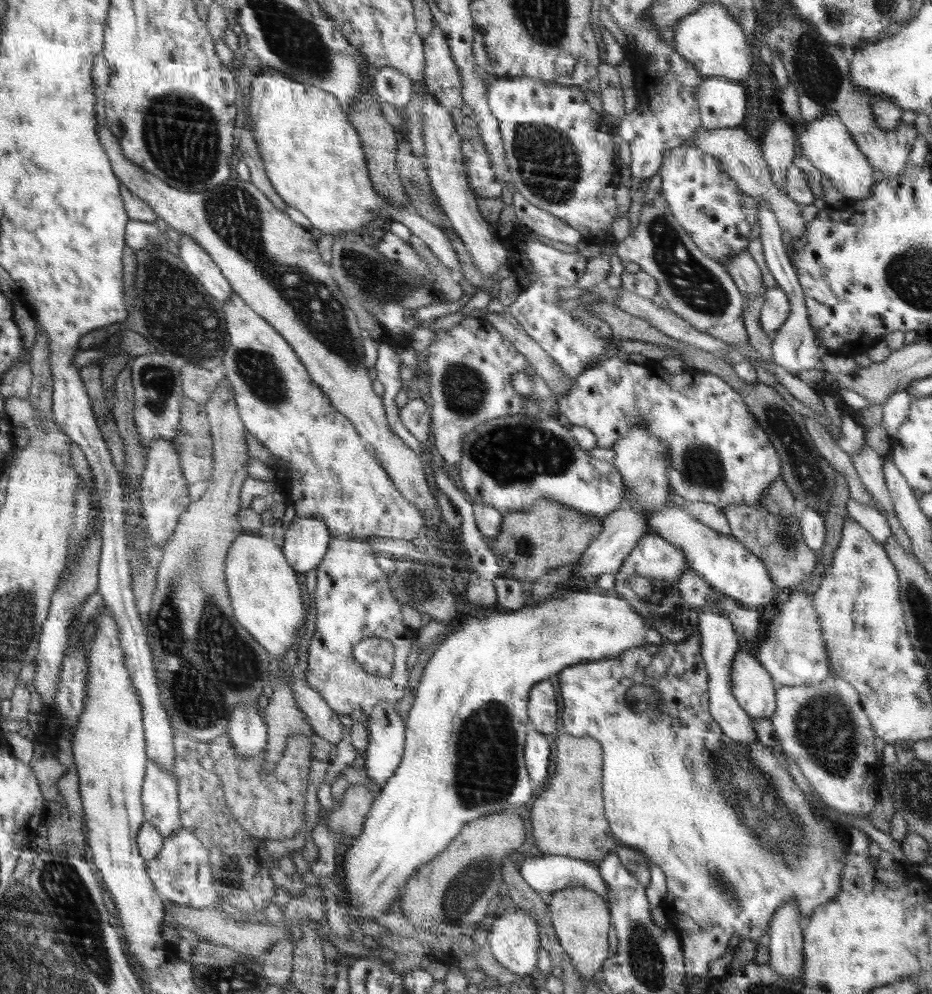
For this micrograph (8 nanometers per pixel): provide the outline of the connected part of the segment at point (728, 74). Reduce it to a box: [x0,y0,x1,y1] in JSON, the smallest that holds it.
[673,3,753,82]

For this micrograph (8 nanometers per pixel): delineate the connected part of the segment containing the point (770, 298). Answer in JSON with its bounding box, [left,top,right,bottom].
[760,287,790,336]

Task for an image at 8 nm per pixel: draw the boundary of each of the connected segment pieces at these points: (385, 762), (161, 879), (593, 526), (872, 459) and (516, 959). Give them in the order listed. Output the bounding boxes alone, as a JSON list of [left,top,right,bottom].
[[366,701,404,787],[148,828,226,908],[488,498,604,588],[850,445,893,512],[487,909,542,977]]

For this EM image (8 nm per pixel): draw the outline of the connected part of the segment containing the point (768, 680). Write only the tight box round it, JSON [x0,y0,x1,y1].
[733,650,777,718]

